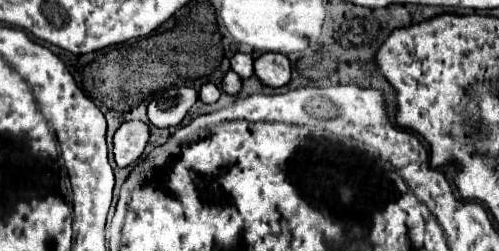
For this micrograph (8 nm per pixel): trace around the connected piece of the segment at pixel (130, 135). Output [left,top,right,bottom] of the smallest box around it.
[113,121,149,167]

